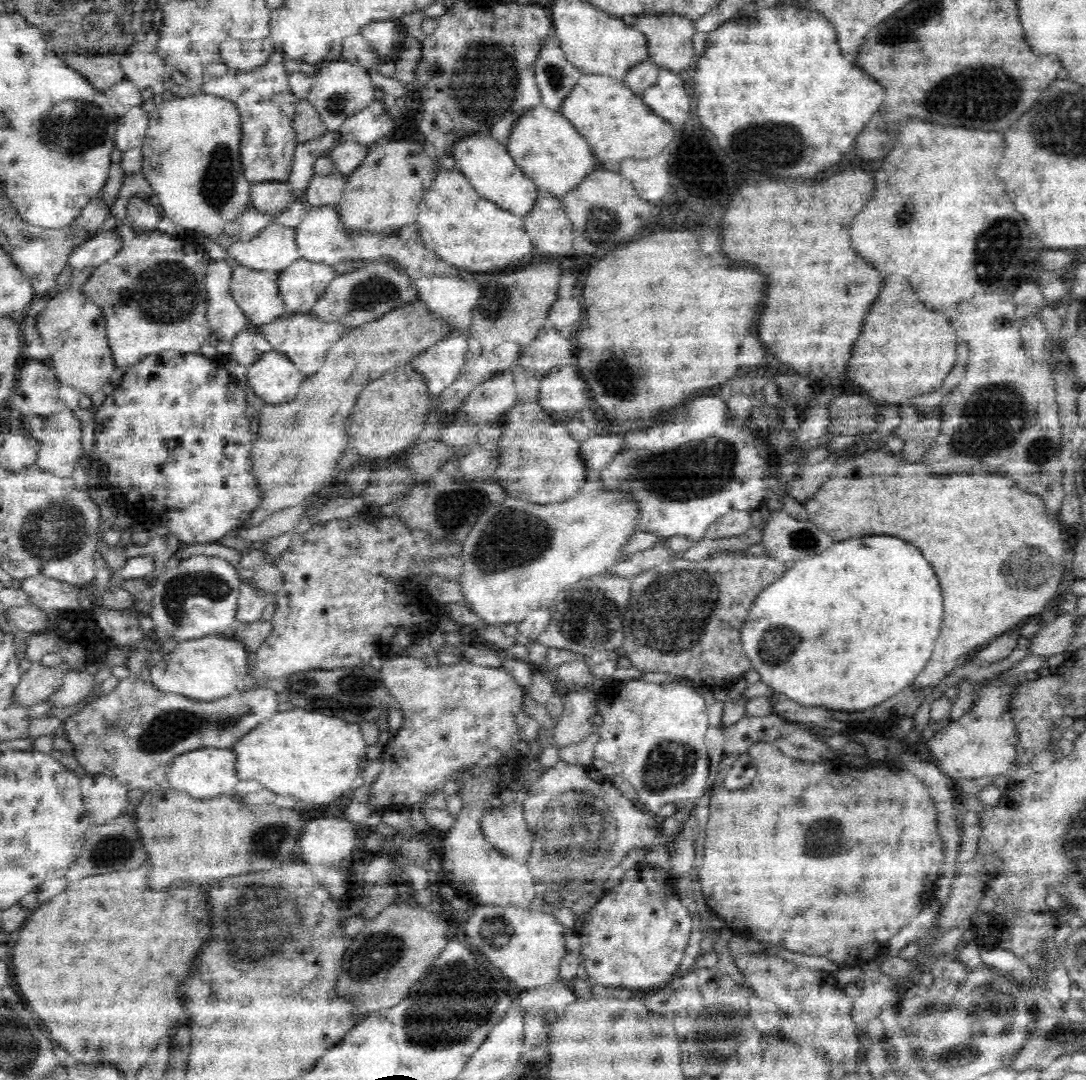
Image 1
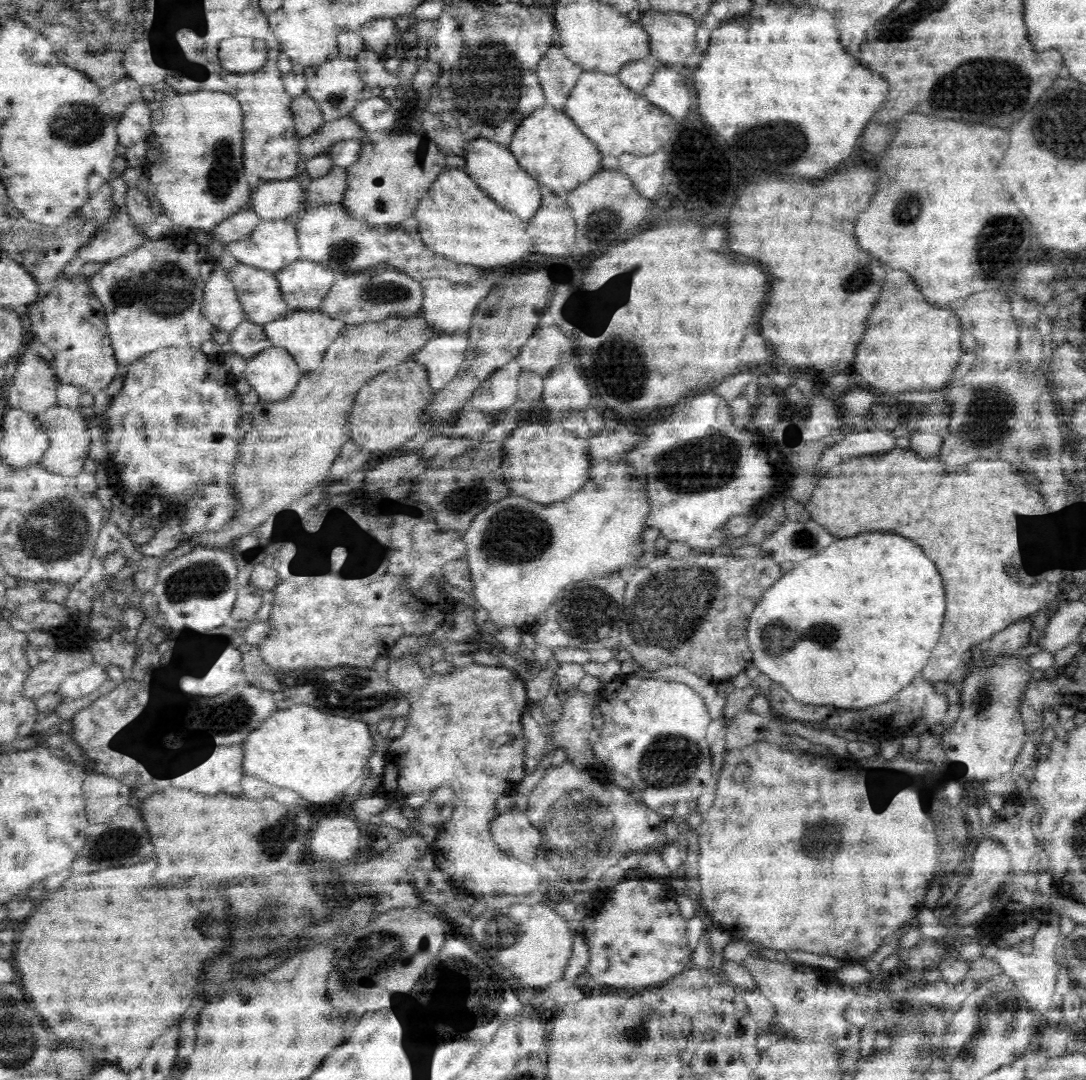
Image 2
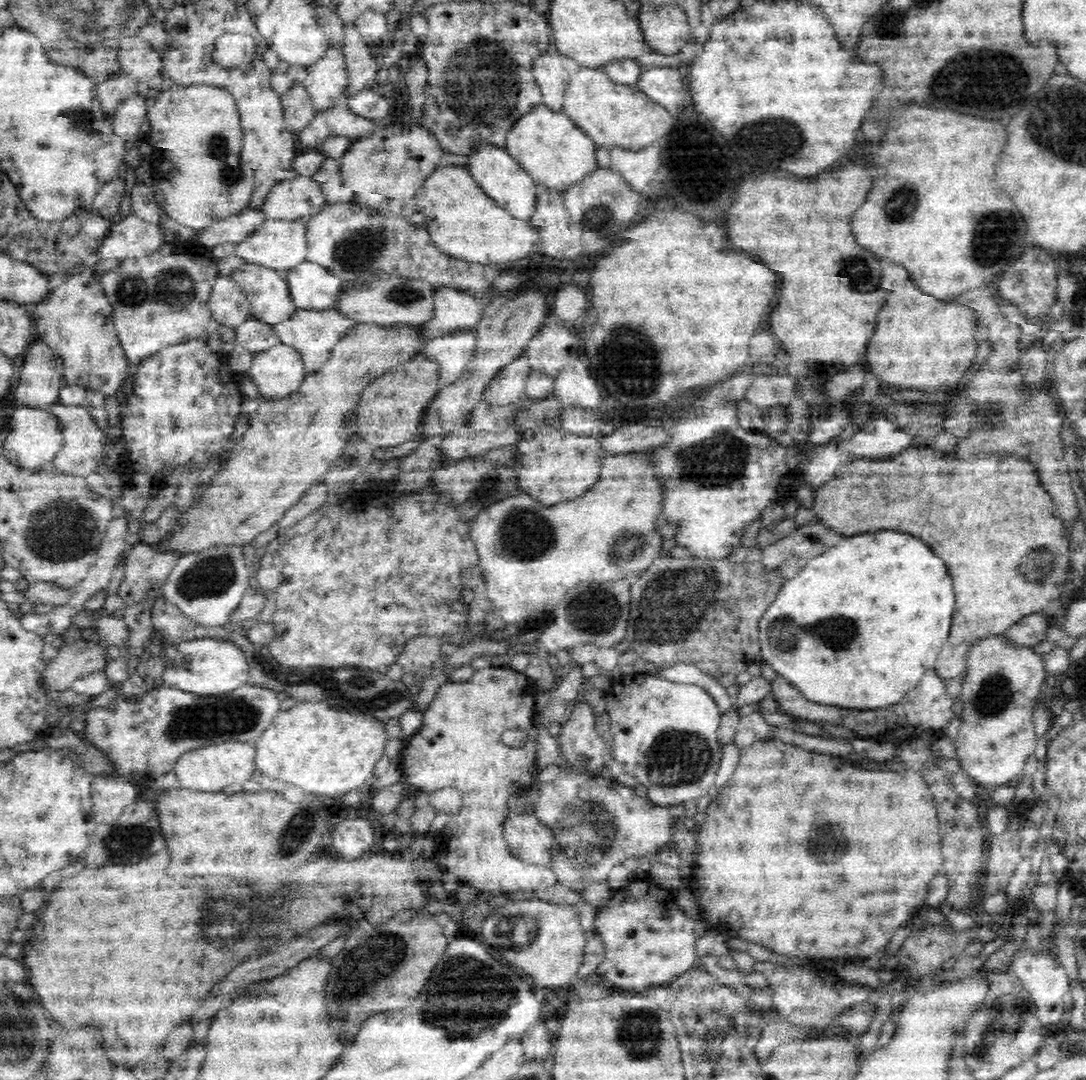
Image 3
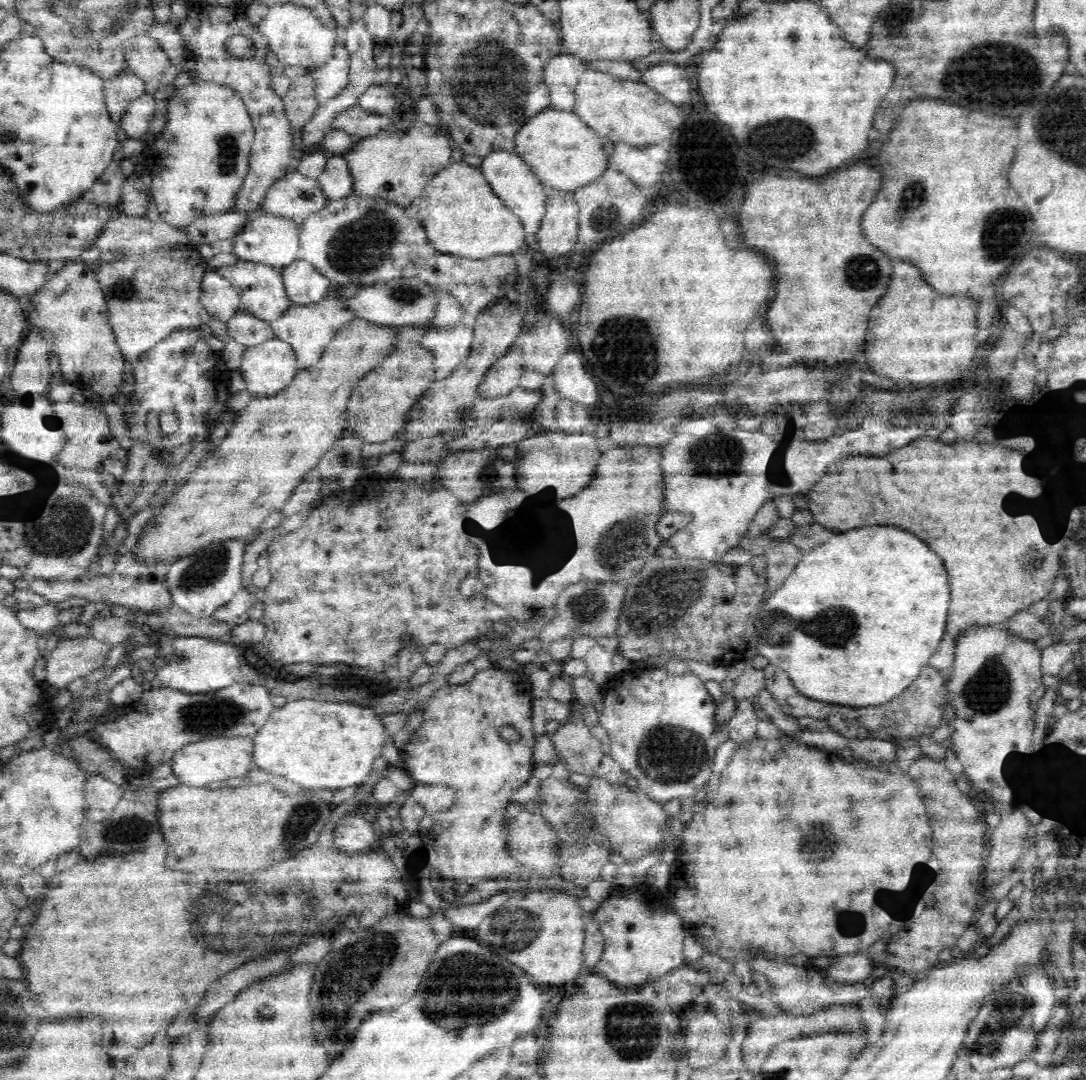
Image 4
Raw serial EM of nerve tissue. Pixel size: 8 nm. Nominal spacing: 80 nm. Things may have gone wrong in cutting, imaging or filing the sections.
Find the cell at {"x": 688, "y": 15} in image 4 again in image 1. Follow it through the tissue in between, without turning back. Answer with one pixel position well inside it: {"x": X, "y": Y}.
{"x": 670, "y": 37}

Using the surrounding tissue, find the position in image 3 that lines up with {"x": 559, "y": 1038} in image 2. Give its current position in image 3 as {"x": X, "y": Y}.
{"x": 566, "y": 1039}

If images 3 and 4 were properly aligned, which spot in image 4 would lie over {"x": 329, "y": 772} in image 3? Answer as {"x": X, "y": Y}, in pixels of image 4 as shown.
{"x": 322, "y": 771}

